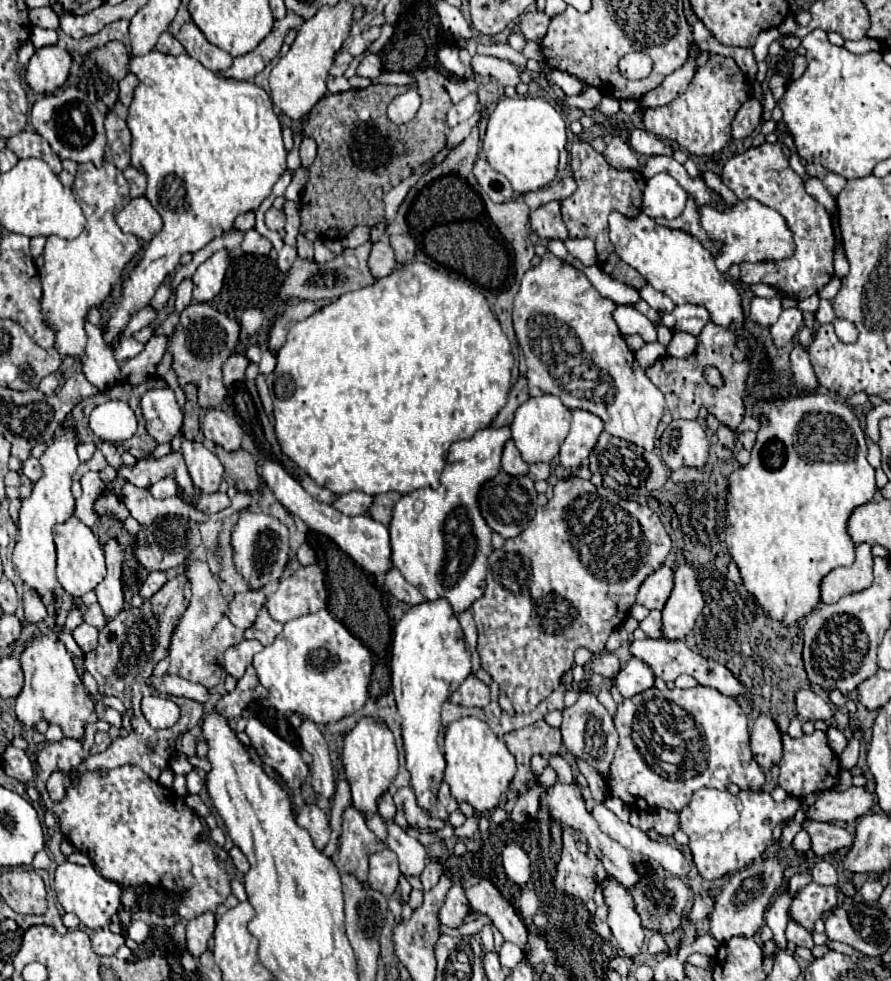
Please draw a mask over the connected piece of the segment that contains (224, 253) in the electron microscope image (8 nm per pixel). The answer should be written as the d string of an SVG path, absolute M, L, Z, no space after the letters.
M221 249L203 261L193 275L193 299L199 303L211 301L223 287L225 269L229 265L229 251Z

